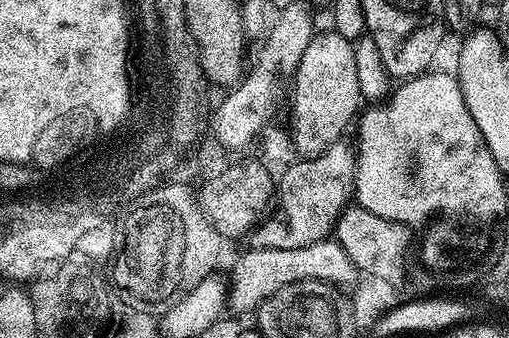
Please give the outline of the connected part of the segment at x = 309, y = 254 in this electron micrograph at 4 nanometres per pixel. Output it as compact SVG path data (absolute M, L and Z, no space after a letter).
M333 238L316 241L316 245L304 245L300 249L280 249L263 245L255 251L246 251L238 259L238 284L232 287L232 303L242 311L253 312L272 293L292 285L296 281L315 279L329 283L338 289L348 288L359 278L360 272L354 262L344 253L342 246Z

